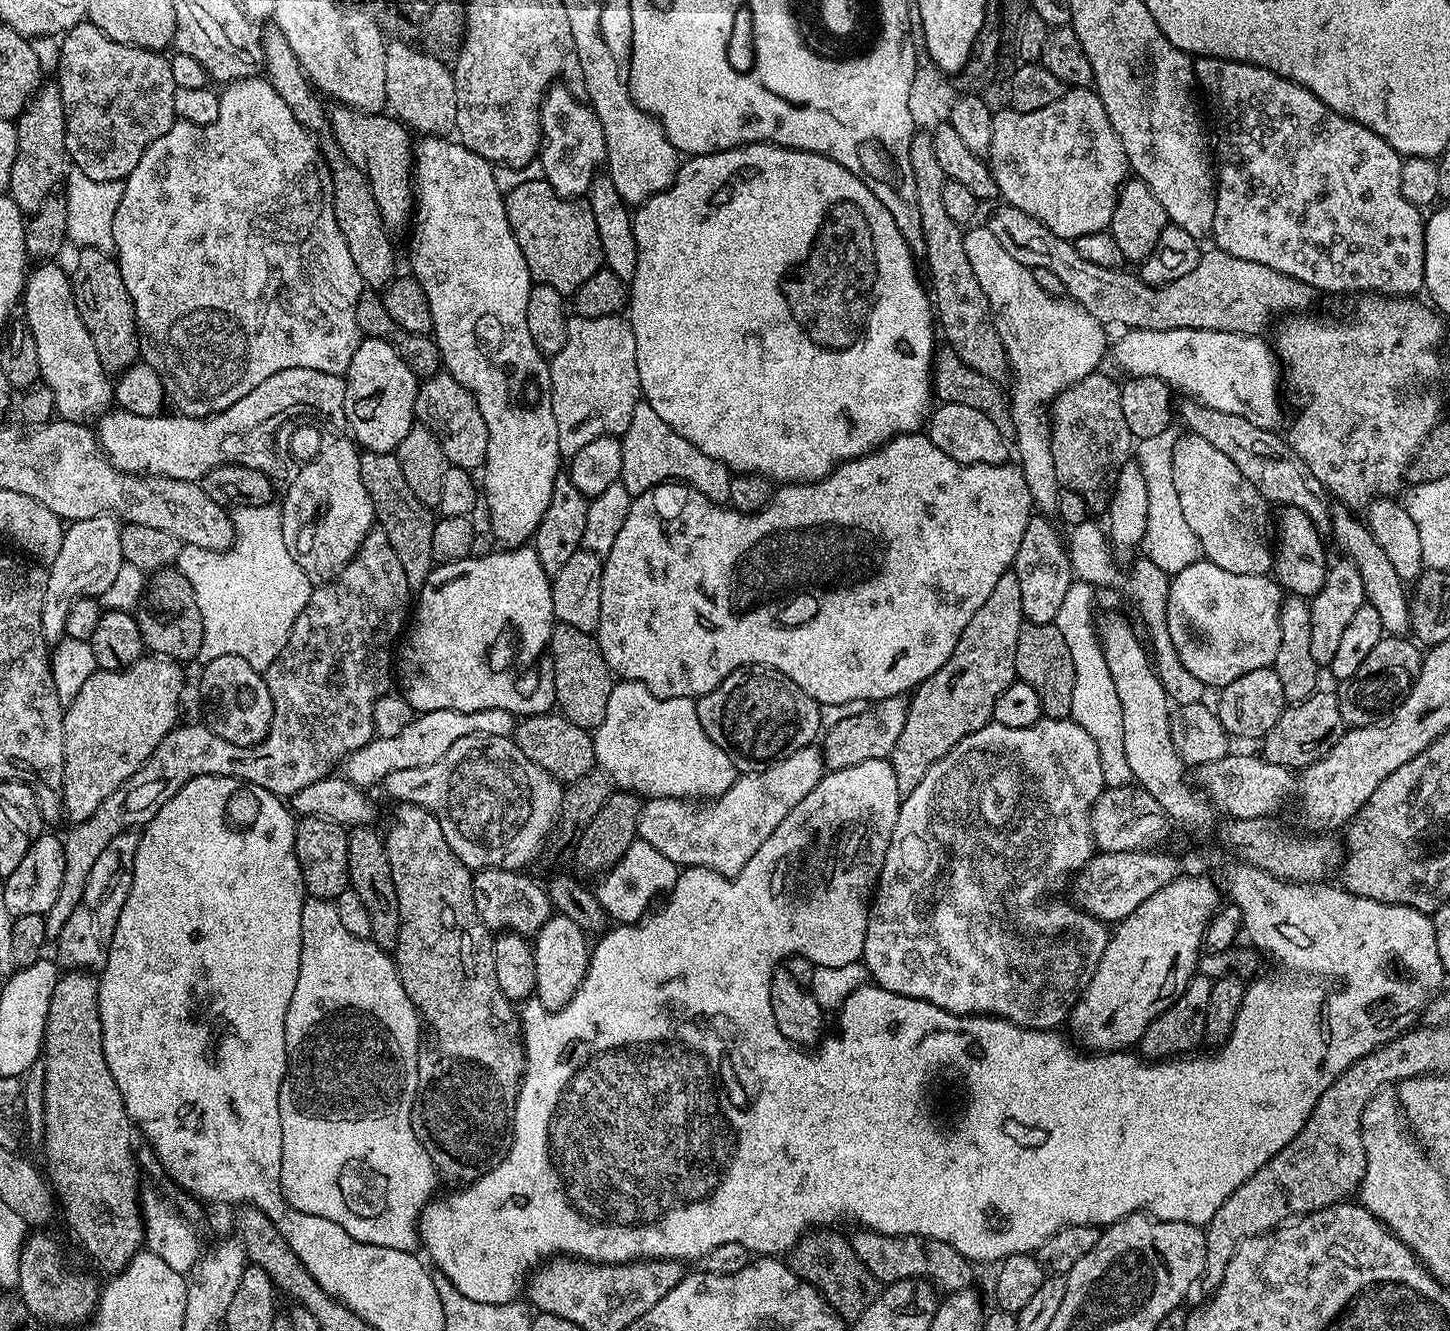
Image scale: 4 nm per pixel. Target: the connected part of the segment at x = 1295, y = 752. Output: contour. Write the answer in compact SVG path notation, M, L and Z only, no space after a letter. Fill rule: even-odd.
M1317 690L1302 702L1288 704L1274 726L1262 737L1264 759L1289 770L1303 770L1319 760L1344 736L1346 725L1340 709L1340 697L1335 691Z

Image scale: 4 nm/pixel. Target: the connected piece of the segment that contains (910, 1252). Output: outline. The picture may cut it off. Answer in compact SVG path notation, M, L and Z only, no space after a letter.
M856 1230L856 1233L851 1233L850 1239L852 1249L856 1251L858 1258L862 1258L866 1270L870 1270L870 1274L874 1274L874 1278L879 1280L881 1285L887 1286L897 1284L899 1280L923 1278L945 1293L961 1292L963 1288L973 1287L973 1265L965 1256L958 1254L958 1250L954 1250L954 1246L950 1246L946 1242L940 1242L929 1236L883 1236L880 1232L867 1230Z

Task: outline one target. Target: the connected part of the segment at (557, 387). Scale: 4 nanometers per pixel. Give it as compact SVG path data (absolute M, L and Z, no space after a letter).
M573 315L568 322L566 346L562 346L562 350L558 350L558 354L550 360L550 386L561 457L571 458L578 454L578 450L582 450L582 446L587 446L589 442L594 442L594 438L623 437L624 431L630 426L630 418L634 418L634 406L642 396L638 378L636 339L631 323L623 315L606 318Z

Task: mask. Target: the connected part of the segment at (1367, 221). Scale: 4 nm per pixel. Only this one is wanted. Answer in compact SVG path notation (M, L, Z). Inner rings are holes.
M1202 56L1195 61L1196 84L1204 87L1204 92L1208 95L1208 104L1212 107L1212 116L1216 119L1216 136L1214 132L1214 152L1220 155L1220 164L1218 160L1218 179L1214 184L1214 195L1216 198L1216 209L1214 210L1214 226L1212 227L1211 239L1216 240L1215 247L1226 254L1234 254L1234 258L1246 258L1246 262L1258 262L1262 266L1270 266L1270 270L1278 270L1282 274L1286 274L1290 278L1300 280L1304 284L1308 284L1313 290L1320 288L1324 292L1356 292L1355 294L1379 294L1381 296L1399 296L1401 298L1412 298L1417 295L1424 287L1424 221L1421 209L1415 208L1410 202L1406 202L1405 195L1402 194L1402 157L1400 153L1394 150L1394 146L1390 146L1390 142L1386 142L1382 138L1378 138L1378 134L1374 134L1374 130L1370 130L1366 126L1362 126L1356 120L1346 118L1342 114L1338 114L1334 110L1330 110L1330 106L1326 106L1326 102L1322 102L1314 94L1310 94L1310 90L1306 90L1302 85L1288 80L1285 76L1279 76L1277 72L1271 72L1268 68L1259 68L1256 64L1241 64L1239 60L1215 60L1212 56Z

